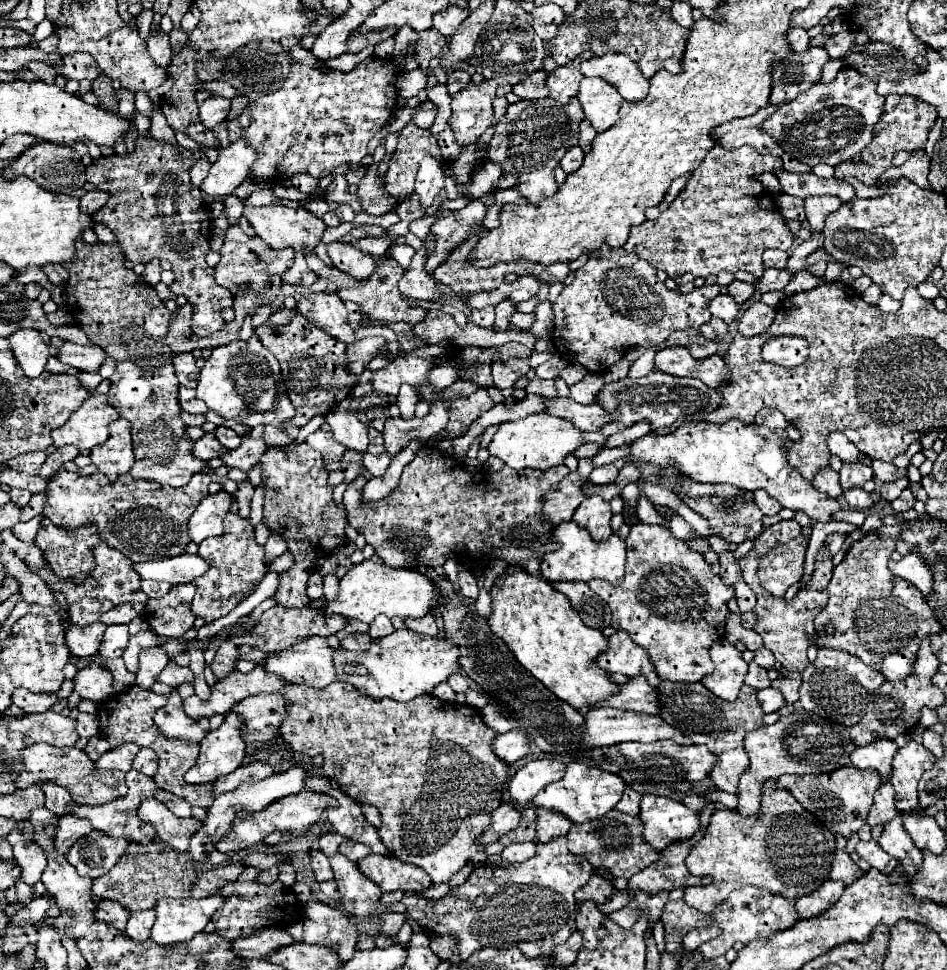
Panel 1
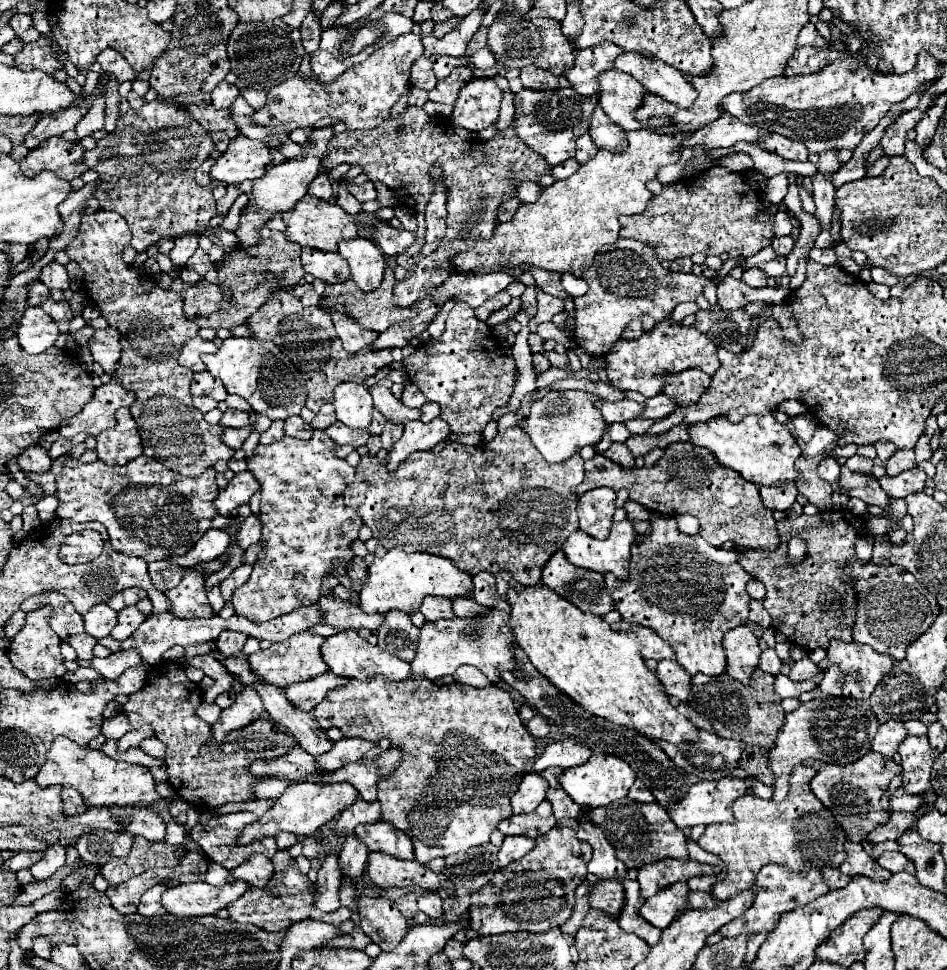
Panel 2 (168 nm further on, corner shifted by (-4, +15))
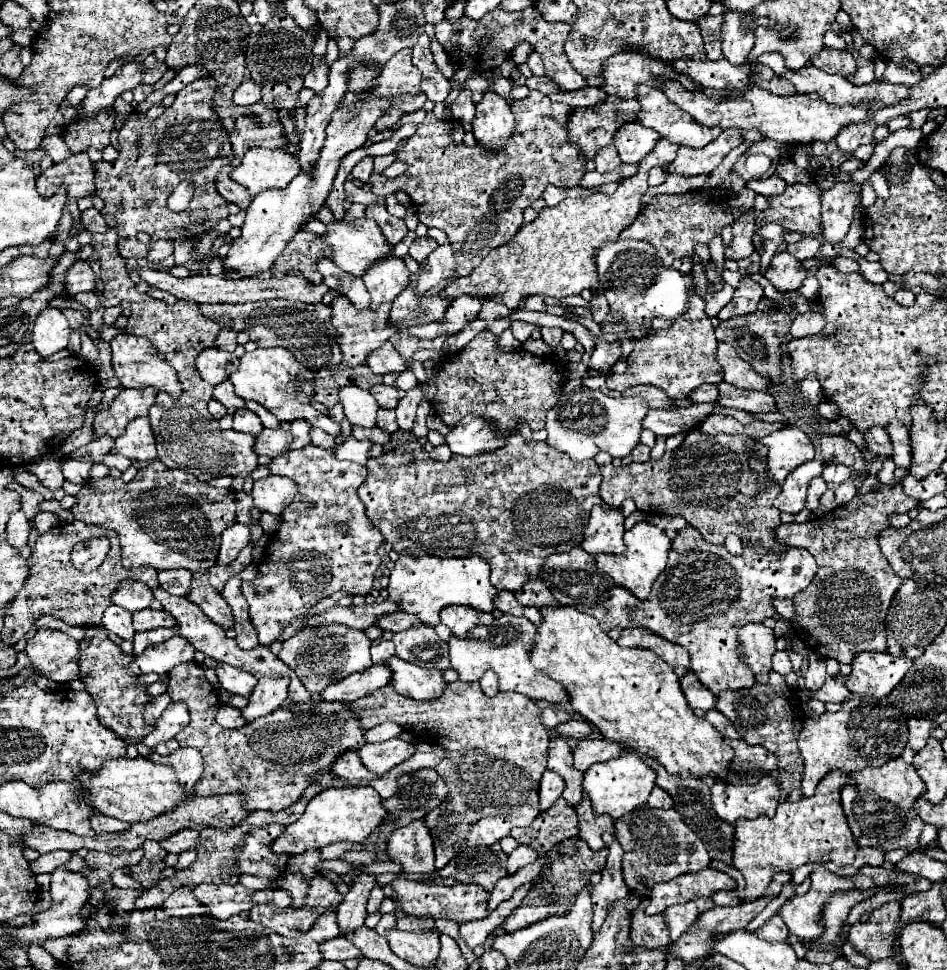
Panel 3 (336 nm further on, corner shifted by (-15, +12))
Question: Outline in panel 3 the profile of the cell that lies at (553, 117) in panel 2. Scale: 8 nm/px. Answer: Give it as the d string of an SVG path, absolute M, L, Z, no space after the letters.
M610 97L608 101L596 105L596 107L586 107L586 109L576 109L574 115L568 117L568 133L572 143L576 143L586 159L592 159L602 147L612 145L614 143L614 135L616 131L624 125L624 123L632 123L638 121L638 113L640 113L640 103L636 99L620 99L620 97Z

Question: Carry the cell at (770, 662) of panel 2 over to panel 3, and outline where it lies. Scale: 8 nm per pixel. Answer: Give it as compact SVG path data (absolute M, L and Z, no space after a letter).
M776 651L772 657L772 665L774 665L774 671L780 675L792 673L792 663L790 663L790 657L786 651Z

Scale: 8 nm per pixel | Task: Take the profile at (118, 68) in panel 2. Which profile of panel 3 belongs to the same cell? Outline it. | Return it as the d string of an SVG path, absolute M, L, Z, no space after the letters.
M148 55L144 59L144 65L146 65L146 75L144 75L144 83L148 85L154 85L166 71L168 71L168 65L164 61L158 61L156 55Z

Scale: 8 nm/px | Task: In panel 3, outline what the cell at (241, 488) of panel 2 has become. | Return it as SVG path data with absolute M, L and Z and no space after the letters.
M268 475L254 483L254 505L260 511L268 511L280 515L296 497L296 483L288 477Z

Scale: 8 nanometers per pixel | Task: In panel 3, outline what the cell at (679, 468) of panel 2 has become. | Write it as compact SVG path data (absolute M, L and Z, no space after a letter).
M690 431L678 449L664 453L658 461L620 467L612 463L602 465L600 497L612 507L618 507L630 497L644 513L680 515L696 527L708 543L722 545L728 533L736 533L746 545L764 545L772 551L784 551L784 545L776 543L772 535L772 529L780 525L780 511L772 507L780 485L764 485L758 479L748 463L752 451L760 461L768 455L768 447L746 435L704 435Z

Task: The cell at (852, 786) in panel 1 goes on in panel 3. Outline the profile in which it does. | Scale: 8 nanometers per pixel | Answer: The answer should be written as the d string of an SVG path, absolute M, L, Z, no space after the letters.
M892 759L882 767L858 771L858 785L848 785L842 791L842 807L858 847L920 851L918 839L924 829L924 821L914 813L914 803L924 795L924 791L924 781L904 759Z

